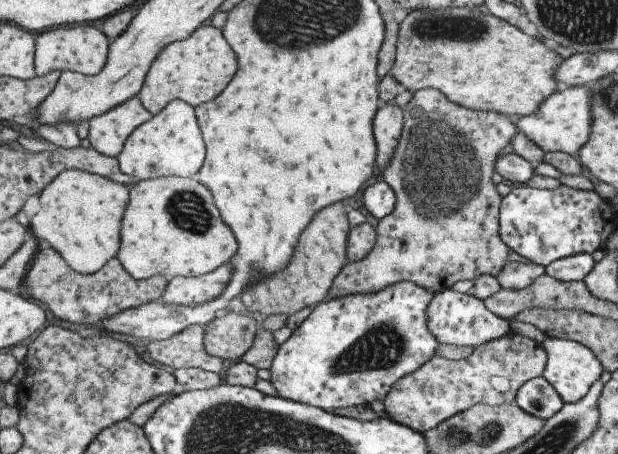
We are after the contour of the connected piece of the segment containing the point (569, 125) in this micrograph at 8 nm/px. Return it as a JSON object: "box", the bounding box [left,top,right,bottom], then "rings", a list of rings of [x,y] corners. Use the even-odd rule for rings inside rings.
{"box":[515,86,591,157],"rings":[[[584,86],[562,87],[554,90],[552,94],[545,97],[538,107],[530,112],[530,115],[517,116],[515,125],[516,131],[523,134],[528,142],[534,143],[544,153],[546,152],[564,152],[572,157],[576,157],[579,147],[587,140],[590,129],[590,110],[589,95],[591,89]]]}

